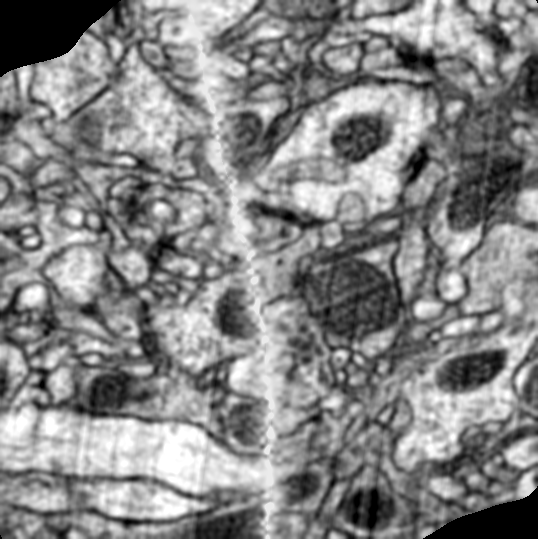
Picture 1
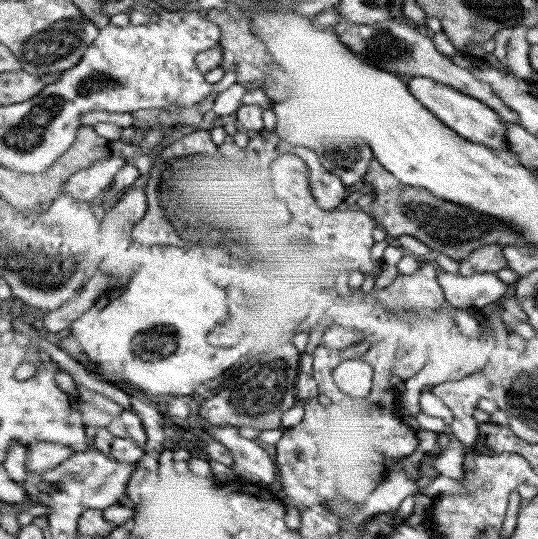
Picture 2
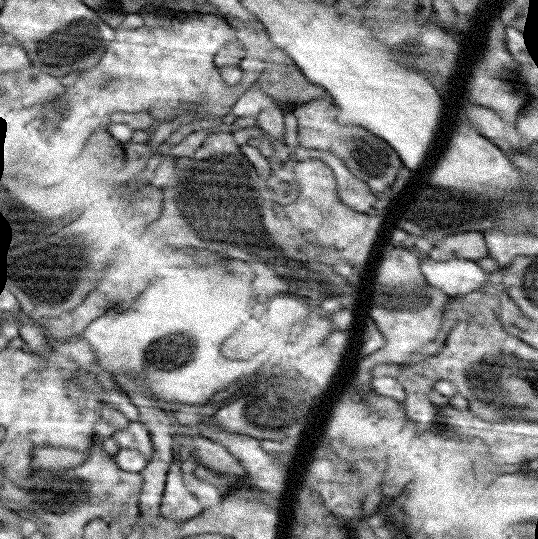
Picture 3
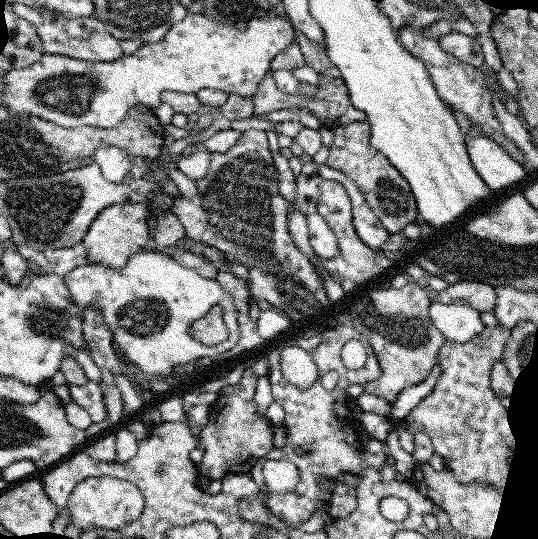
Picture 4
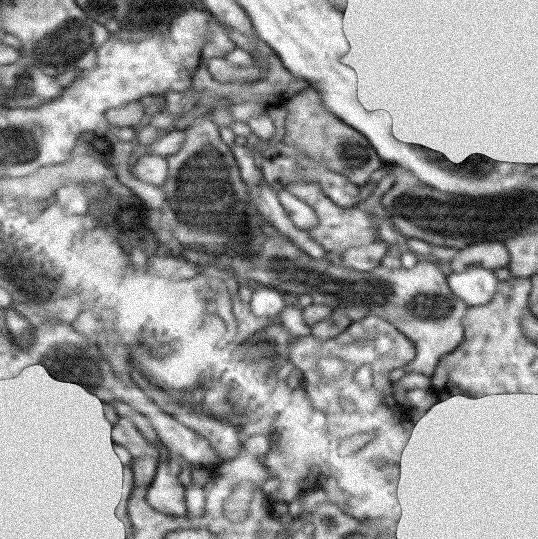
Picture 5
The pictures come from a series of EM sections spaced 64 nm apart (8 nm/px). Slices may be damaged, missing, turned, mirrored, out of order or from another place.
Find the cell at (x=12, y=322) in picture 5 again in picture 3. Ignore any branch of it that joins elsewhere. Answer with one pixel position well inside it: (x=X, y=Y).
(x=33, y=338)

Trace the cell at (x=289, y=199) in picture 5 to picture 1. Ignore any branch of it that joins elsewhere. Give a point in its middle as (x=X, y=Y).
(x=288, y=304)

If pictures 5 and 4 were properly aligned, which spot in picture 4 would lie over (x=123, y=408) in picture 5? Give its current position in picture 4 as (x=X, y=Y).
(x=94, y=373)

